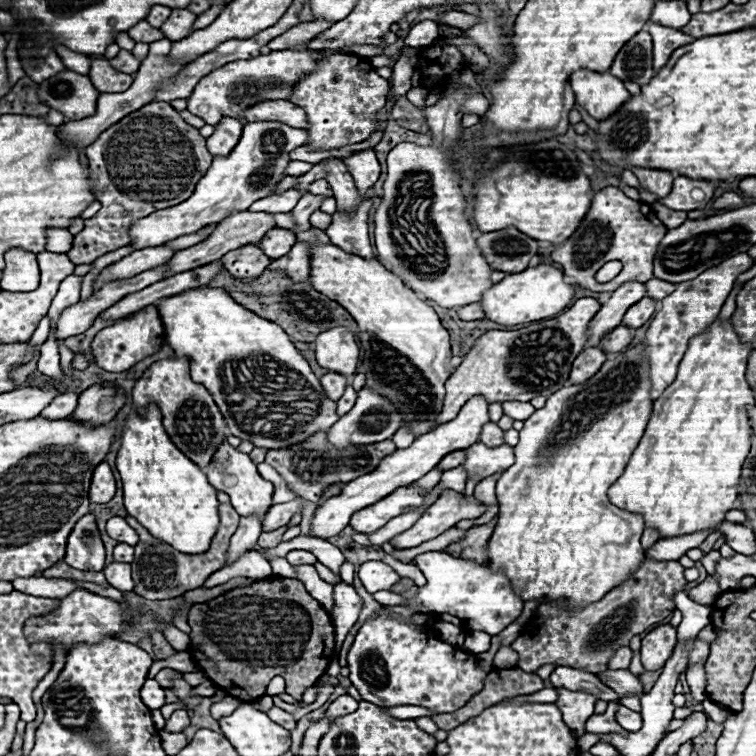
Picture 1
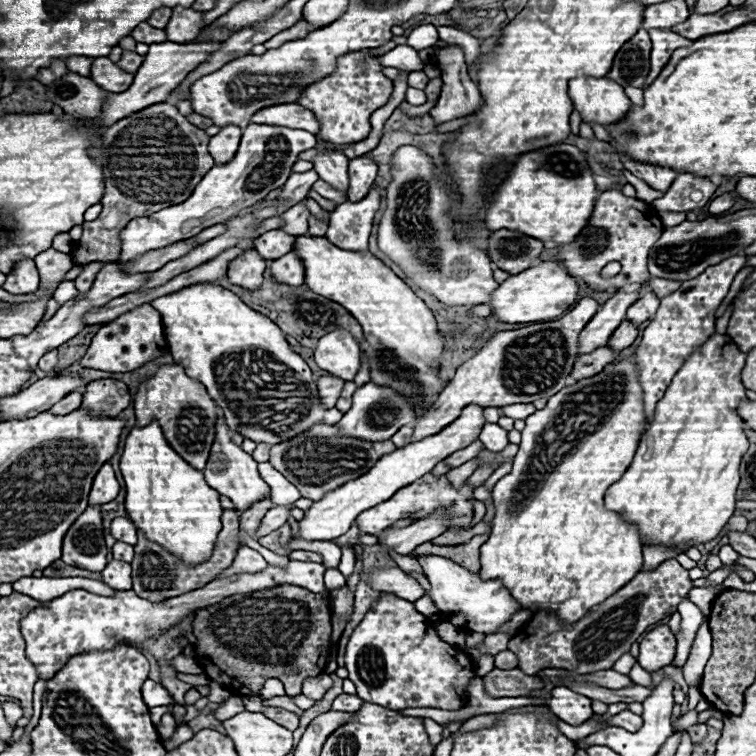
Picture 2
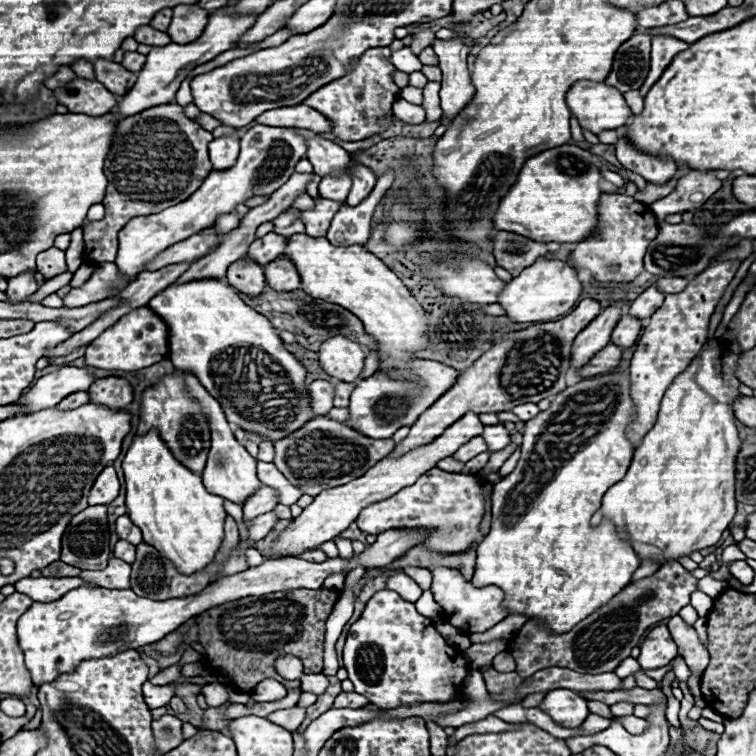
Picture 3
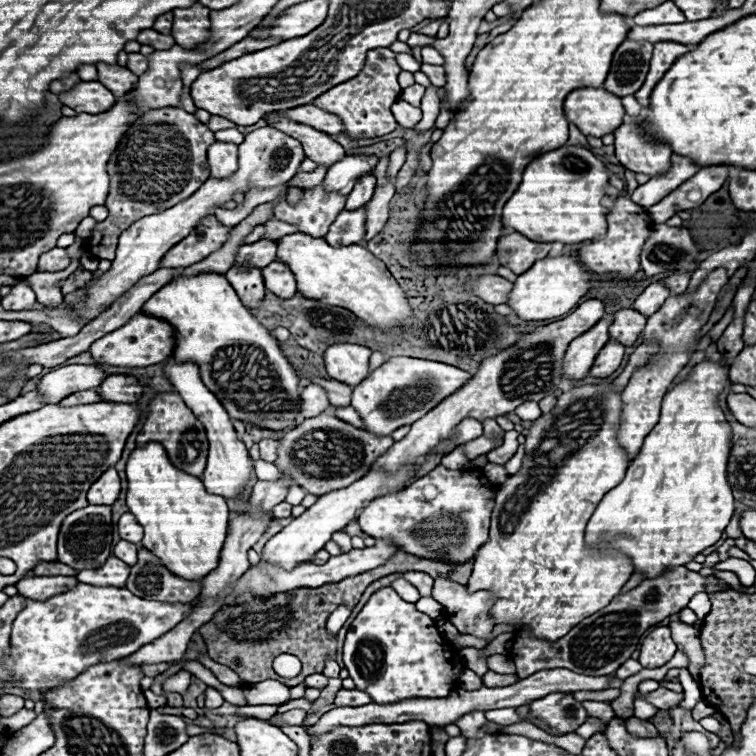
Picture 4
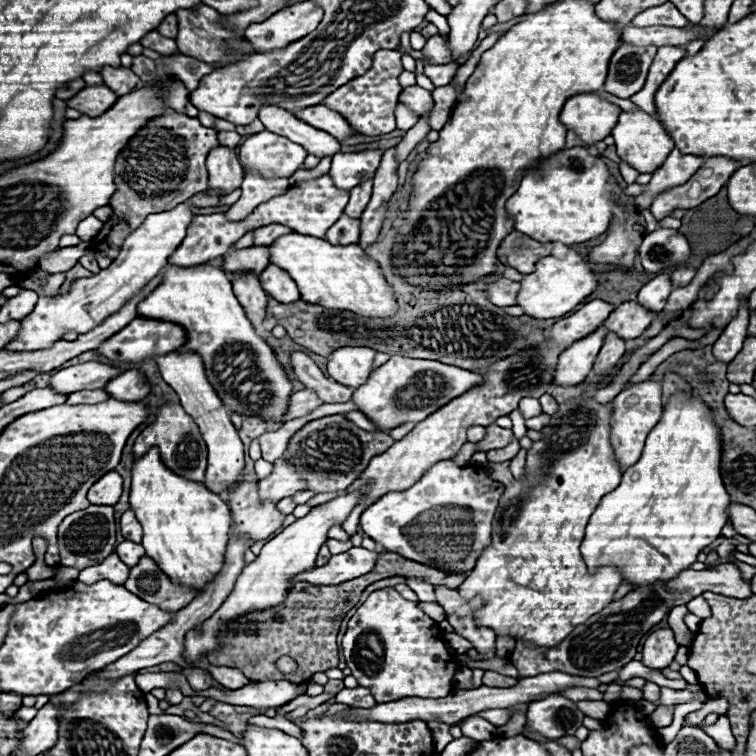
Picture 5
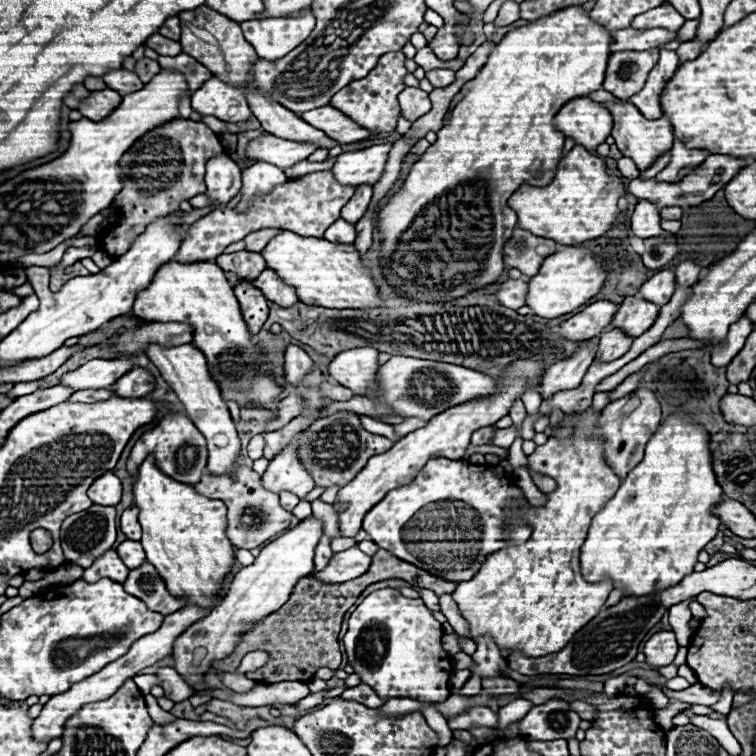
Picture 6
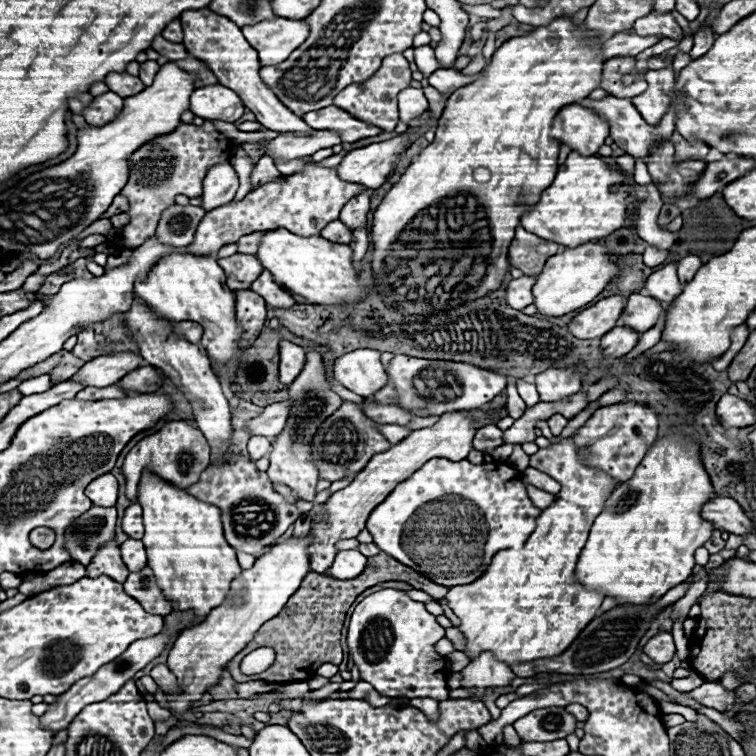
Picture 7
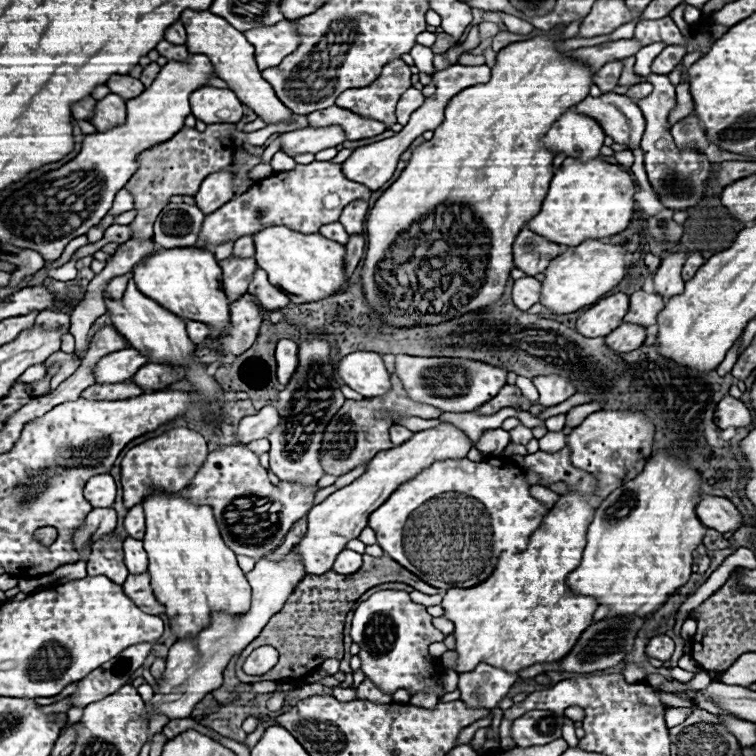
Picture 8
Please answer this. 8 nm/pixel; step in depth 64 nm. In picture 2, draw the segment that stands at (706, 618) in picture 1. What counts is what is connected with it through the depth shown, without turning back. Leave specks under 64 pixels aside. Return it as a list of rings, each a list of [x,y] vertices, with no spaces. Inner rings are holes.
[[[684,600],[678,606],[678,612],[682,616],[682,630],[677,635],[677,651],[674,658],[674,668],[683,670],[692,646],[692,640],[696,636],[698,626],[704,622],[704,614],[700,612],[700,608],[696,604],[692,604],[690,600]]]

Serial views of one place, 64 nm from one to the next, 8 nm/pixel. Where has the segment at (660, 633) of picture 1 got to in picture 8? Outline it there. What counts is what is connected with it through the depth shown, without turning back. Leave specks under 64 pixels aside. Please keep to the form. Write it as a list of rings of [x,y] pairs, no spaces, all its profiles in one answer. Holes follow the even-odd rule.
[[[666,634],[654,636],[654,638],[650,638],[650,642],[648,642],[648,646],[646,646],[646,654],[648,654],[650,658],[656,658],[656,660],[666,662],[666,660],[670,660],[672,654],[674,654],[674,640],[672,640],[670,636],[666,636]]]

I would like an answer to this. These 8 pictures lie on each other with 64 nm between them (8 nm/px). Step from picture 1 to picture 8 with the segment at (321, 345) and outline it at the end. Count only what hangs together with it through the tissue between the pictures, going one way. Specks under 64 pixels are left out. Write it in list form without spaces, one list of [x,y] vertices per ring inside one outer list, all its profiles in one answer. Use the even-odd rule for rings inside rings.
[[[352,352],[338,362],[340,378],[364,398],[384,396],[390,392],[392,382],[384,360],[376,352]]]

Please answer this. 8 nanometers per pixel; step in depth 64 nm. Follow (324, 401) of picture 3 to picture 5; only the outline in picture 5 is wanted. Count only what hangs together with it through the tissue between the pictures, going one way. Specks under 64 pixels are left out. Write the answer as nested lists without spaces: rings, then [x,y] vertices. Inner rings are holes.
[[[298,390],[288,400],[288,410],[284,414],[284,420],[292,420],[292,418],[306,416],[308,412],[316,410],[320,404],[322,404],[320,398],[312,390]]]

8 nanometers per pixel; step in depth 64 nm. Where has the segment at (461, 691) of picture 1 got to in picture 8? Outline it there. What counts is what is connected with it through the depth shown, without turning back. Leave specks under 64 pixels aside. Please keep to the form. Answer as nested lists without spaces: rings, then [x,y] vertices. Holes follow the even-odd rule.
[[[382,590],[372,594],[356,608],[350,636],[352,642],[360,646],[358,656],[366,678],[370,678],[380,690],[390,694],[398,688],[406,688],[410,694],[434,690],[442,696],[440,672],[432,664],[434,658],[428,654],[428,646],[444,640],[444,634],[432,626],[432,616],[426,612],[426,606],[412,602],[408,592]]]

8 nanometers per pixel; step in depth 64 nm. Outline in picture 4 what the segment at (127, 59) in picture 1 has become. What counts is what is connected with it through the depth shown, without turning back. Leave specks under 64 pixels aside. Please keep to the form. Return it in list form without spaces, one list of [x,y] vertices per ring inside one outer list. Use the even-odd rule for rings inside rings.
[[[128,54],[128,68],[130,68],[134,74],[142,76],[142,74],[148,70],[148,58],[142,56],[142,54]]]

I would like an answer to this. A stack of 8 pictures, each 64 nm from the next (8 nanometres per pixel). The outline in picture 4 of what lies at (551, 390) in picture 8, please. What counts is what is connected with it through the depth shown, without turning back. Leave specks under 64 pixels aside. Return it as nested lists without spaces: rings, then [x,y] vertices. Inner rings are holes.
[[[606,314],[592,330],[574,338],[570,342],[564,362],[562,362],[562,378],[566,380],[582,380],[588,376],[588,370],[602,346],[608,342],[608,326],[612,322],[612,314]]]

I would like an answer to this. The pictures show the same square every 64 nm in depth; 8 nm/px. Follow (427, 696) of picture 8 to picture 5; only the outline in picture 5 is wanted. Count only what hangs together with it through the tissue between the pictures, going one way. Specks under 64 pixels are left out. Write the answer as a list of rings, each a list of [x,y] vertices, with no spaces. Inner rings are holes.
[[[428,722],[428,728],[430,728],[432,734],[434,734],[434,744],[436,744],[436,750],[438,750],[438,752],[442,752],[444,746],[454,740],[452,734],[450,734],[450,726],[444,724],[444,722]]]

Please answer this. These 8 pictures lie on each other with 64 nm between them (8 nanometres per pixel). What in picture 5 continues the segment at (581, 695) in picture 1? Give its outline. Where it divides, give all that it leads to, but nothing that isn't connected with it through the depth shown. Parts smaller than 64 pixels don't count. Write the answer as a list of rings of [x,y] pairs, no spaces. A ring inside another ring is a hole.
[[[548,696],[540,702],[530,702],[526,712],[526,728],[544,738],[574,736],[582,726],[582,712],[574,702],[562,696]]]

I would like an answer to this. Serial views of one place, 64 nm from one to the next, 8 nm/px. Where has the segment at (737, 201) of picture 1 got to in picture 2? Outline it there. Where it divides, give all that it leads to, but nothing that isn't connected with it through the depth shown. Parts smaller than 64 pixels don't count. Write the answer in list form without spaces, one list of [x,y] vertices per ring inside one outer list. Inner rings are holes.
[[[728,193],[714,199],[709,204],[709,213],[713,215],[719,215],[728,211],[734,204],[736,200]]]

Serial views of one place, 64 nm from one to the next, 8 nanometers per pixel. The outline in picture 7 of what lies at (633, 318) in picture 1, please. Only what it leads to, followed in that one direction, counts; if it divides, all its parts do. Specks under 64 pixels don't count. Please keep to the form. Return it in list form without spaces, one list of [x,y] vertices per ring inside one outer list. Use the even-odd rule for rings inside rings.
[[[668,262],[668,264],[662,264],[648,280],[646,280],[646,290],[650,296],[658,298],[660,302],[672,302],[678,294],[682,294],[682,284],[678,280],[678,274],[676,274],[676,268],[678,268],[678,262]]]

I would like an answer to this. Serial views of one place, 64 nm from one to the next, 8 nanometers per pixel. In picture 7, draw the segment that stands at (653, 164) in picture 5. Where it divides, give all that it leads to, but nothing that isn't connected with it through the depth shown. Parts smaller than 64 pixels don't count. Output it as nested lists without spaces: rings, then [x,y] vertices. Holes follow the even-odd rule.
[[[606,96],[602,100],[582,100],[582,106],[594,110],[596,114],[600,114],[602,118],[606,118],[606,122],[610,124],[610,136],[612,140],[624,148],[626,154],[634,156],[634,158],[646,158],[650,146],[656,142],[656,140],[668,140],[674,132],[674,120],[676,120],[676,112],[678,108],[670,108],[668,114],[662,118],[662,122],[658,126],[650,126],[644,122],[644,118],[640,116],[640,112],[634,108],[634,104],[630,102],[630,98],[616,98],[616,96]]]

